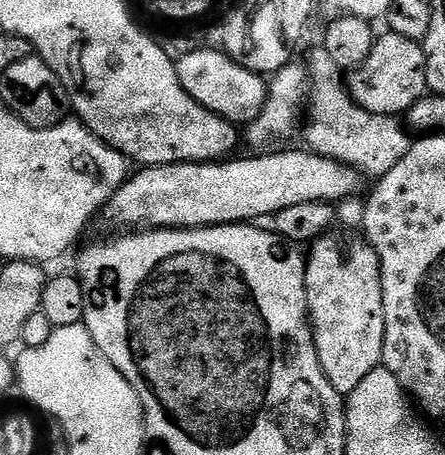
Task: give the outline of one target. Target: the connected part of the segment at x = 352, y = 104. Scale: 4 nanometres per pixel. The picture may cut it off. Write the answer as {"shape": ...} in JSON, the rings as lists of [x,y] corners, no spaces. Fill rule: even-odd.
{"shape":[[[317,44],[305,62],[311,67],[311,103],[307,110],[311,124],[303,128],[306,147],[325,158],[347,163],[371,178],[381,177],[395,168],[413,143],[406,127],[392,115],[367,112],[358,105],[349,94],[341,67],[323,44]]]}

